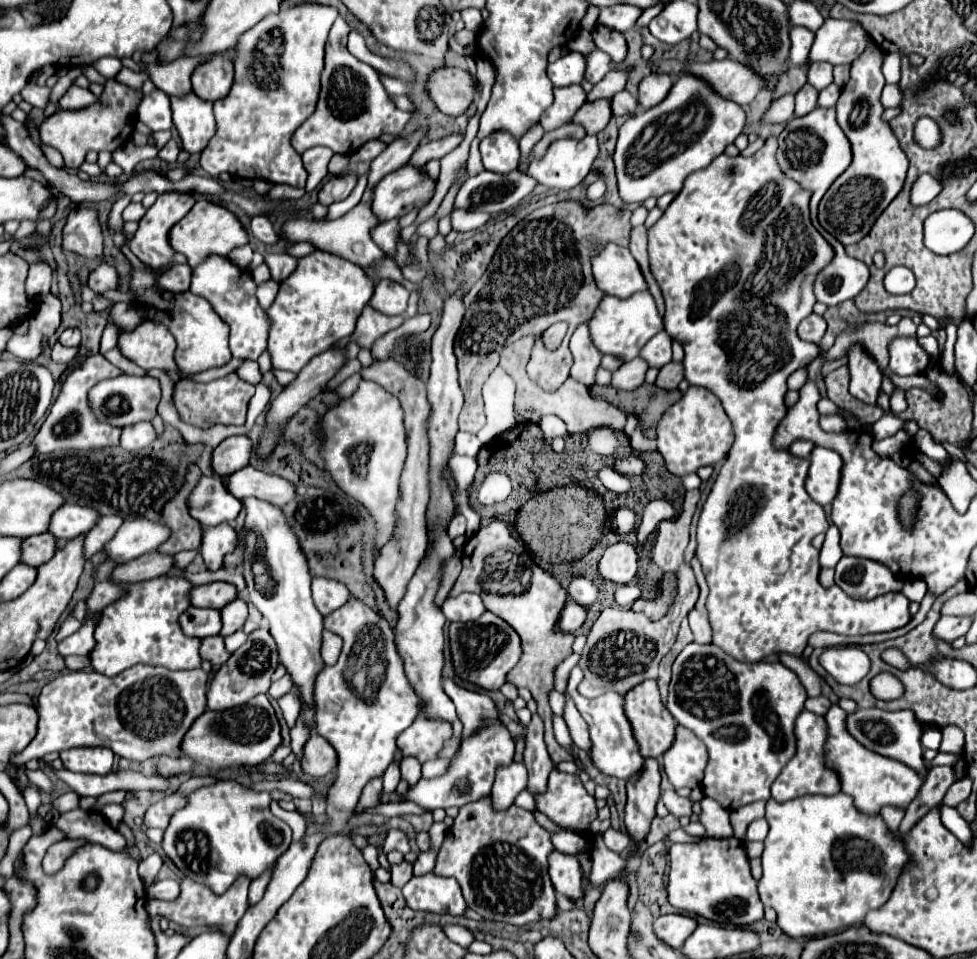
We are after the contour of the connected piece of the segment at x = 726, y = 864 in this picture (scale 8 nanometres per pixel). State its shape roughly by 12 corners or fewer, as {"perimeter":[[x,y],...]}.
{"perimeter":[[739,839],[673,843],[673,907],[731,927],[763,919]]}

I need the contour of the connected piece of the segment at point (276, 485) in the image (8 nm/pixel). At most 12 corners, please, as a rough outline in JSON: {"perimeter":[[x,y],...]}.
{"perimeter":[[251,465],[231,477],[235,497],[287,505],[297,485]]}

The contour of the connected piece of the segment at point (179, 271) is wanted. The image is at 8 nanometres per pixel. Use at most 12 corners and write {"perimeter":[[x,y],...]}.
{"perimeter":[[173,265],[159,279],[165,289],[187,291],[191,267]]}

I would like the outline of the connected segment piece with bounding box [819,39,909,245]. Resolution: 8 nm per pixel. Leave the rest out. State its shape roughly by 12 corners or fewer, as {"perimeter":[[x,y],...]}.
{"perimeter":[[869,39],[837,101],[853,163],[819,223],[859,243],[907,175],[883,121],[883,53]]}

